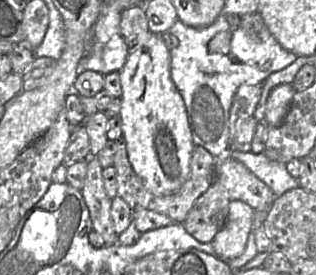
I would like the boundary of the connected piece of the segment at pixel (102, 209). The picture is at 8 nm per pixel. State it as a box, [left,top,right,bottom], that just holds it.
[82,156,118,247]

